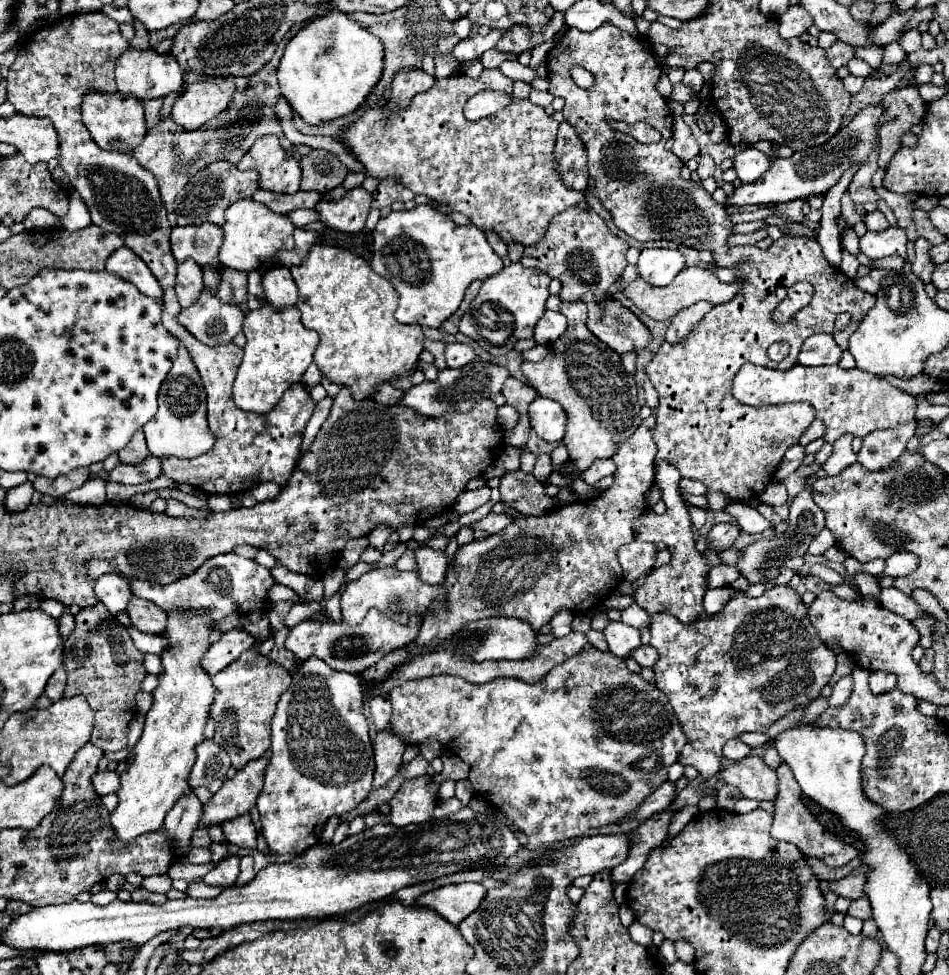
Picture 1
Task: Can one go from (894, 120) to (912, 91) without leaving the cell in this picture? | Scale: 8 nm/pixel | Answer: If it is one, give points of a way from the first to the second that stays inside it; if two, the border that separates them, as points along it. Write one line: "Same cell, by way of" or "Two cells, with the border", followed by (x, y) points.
Same cell, by way of (902, 122), (899, 99)

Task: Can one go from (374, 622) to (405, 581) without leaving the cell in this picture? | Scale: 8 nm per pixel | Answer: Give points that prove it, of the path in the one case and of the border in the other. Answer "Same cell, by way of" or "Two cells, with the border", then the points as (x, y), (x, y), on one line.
Two cells, with the border (347, 622), (350, 626), (361, 624), (371, 609), (378, 609), (384, 616), (389, 616), (400, 624), (408, 623), (409, 617), (414, 616)

